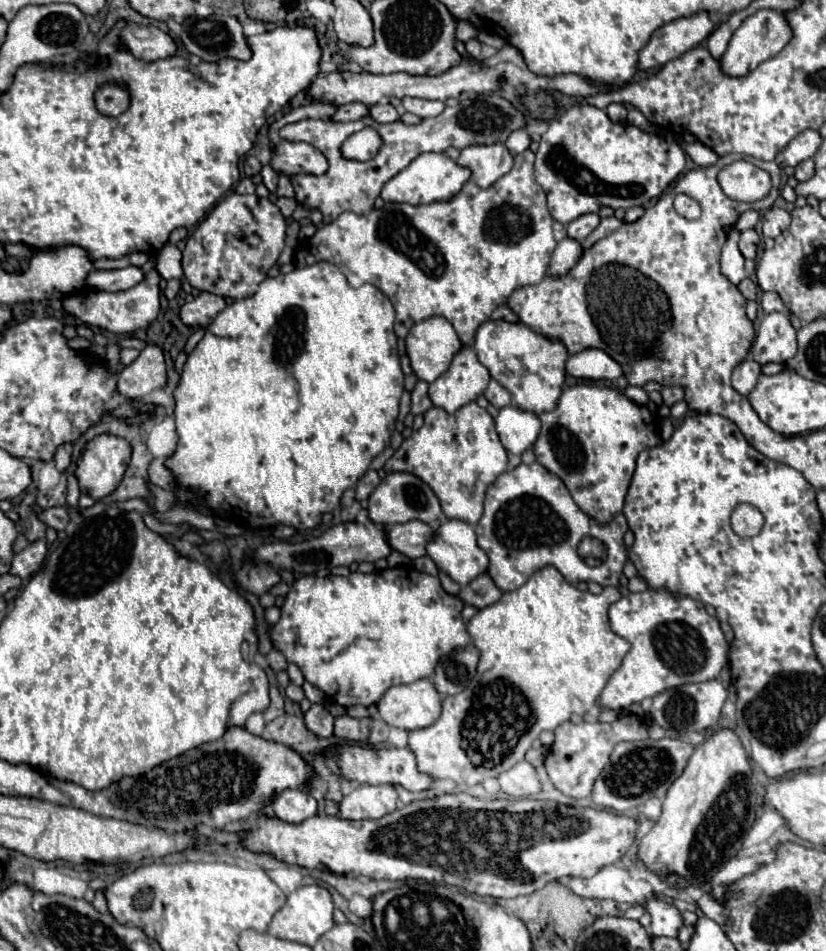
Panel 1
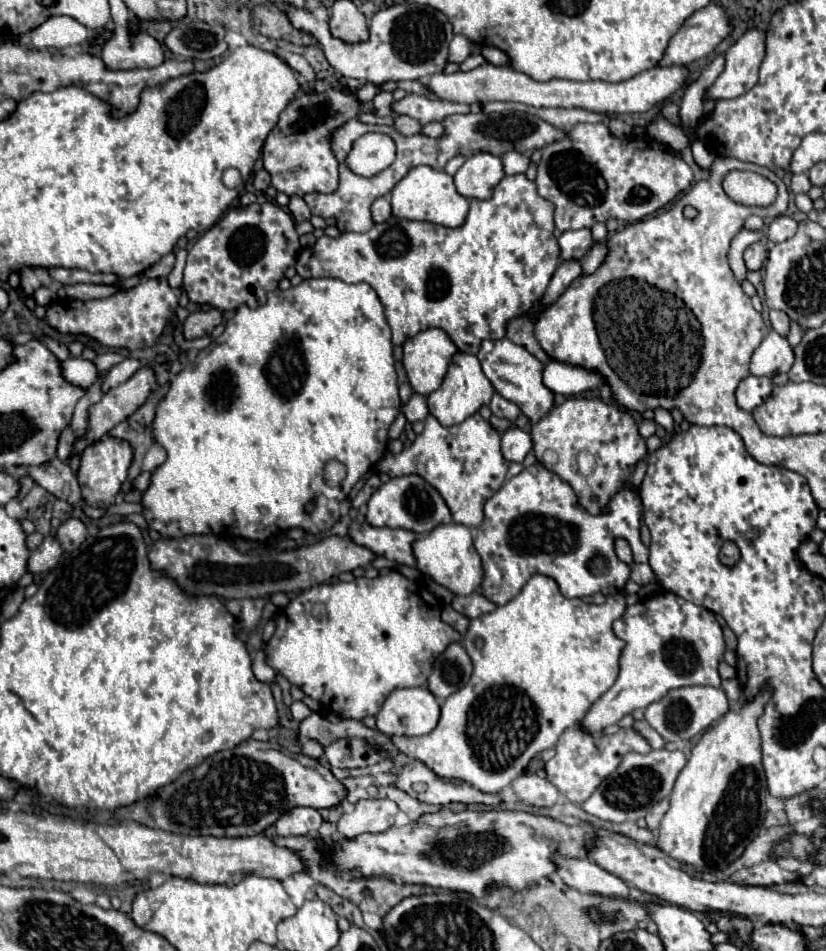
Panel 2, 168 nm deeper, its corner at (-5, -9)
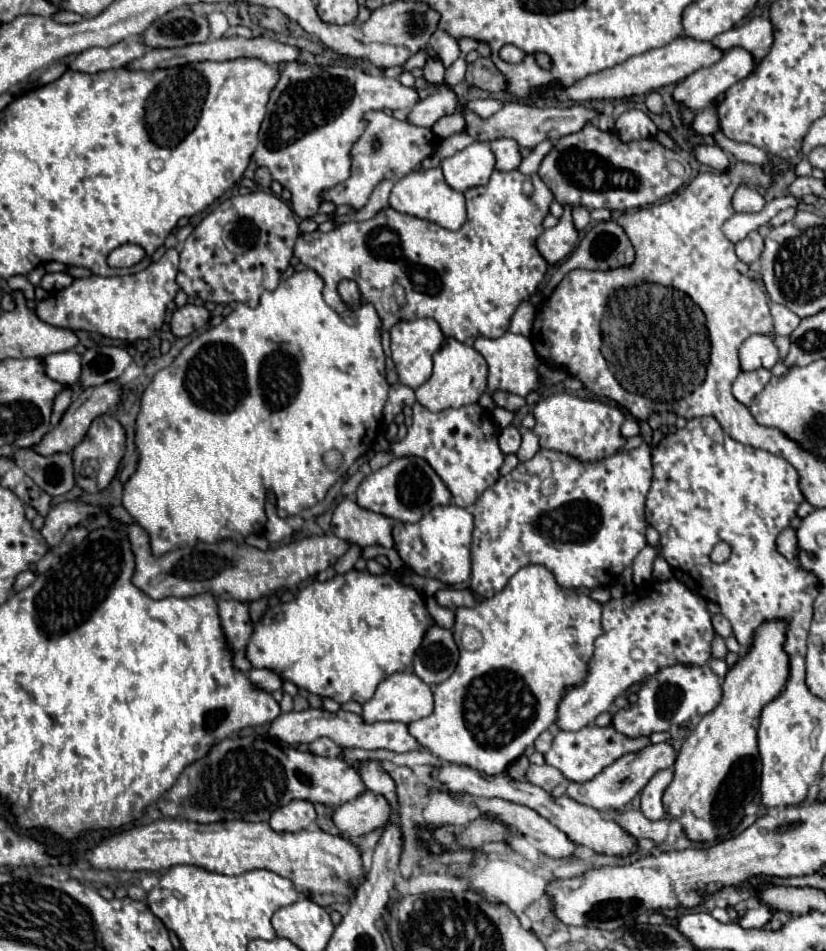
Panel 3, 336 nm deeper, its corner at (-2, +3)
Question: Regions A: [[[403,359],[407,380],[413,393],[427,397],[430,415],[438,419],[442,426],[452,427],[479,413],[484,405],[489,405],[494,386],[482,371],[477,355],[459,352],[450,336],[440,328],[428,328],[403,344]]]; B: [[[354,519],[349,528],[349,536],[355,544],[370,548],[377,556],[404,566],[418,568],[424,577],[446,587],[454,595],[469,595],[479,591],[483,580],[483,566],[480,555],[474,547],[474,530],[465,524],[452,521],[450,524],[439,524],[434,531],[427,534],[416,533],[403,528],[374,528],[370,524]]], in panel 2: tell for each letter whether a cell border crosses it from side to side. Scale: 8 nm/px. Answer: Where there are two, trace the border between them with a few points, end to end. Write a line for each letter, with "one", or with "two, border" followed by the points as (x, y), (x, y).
A: two, border (458, 352), (451, 358), (440, 385), (427, 397)
B: two, border (418, 535), (412, 545), (416, 561), (415, 567)

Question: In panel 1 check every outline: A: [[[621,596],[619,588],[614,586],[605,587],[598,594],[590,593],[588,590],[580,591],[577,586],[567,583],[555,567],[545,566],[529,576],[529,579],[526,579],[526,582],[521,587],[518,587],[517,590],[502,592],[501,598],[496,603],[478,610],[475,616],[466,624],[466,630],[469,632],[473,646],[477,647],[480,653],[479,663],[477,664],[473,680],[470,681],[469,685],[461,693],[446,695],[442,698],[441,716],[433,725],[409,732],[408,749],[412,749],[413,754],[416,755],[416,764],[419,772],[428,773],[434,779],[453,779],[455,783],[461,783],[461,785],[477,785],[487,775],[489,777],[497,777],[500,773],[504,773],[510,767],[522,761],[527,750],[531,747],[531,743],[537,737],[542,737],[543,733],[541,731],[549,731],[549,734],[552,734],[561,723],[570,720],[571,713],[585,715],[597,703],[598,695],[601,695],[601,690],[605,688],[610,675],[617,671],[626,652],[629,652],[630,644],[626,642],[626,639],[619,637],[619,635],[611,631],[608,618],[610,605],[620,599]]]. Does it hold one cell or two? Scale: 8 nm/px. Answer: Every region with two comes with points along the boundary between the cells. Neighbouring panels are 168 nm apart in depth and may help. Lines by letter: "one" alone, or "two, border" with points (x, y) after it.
A: one

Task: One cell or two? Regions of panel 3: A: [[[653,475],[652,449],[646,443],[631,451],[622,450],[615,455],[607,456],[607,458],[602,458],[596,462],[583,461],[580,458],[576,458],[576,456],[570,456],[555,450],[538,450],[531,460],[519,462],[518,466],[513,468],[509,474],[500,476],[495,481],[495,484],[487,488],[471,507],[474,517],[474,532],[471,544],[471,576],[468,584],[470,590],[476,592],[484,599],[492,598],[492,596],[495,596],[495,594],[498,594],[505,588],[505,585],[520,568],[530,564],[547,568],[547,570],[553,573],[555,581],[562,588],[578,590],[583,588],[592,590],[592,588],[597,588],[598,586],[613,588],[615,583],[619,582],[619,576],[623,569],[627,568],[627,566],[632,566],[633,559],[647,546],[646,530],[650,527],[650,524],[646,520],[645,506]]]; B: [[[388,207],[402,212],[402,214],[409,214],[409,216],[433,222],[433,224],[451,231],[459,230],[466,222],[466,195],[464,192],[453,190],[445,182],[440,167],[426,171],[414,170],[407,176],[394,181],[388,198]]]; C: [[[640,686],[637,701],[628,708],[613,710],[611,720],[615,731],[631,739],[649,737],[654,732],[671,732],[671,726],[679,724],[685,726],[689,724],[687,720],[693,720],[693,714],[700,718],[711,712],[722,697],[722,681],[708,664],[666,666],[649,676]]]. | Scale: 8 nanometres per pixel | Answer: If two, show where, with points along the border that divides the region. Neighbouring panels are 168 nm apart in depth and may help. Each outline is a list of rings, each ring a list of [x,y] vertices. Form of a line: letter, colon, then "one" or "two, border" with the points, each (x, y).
A: one
B: one
C: one

